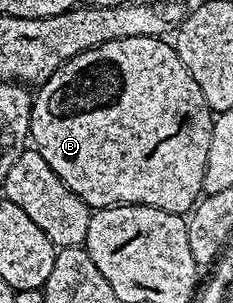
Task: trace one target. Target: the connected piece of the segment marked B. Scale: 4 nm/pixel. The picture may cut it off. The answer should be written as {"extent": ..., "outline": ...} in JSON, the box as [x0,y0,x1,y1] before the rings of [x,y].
{"extent":[30,37,214,217],"outline":[[[122,37],[118,41],[106,41],[94,49],[76,55],[66,61],[44,83],[39,84],[32,101],[32,120],[30,121],[30,143],[35,151],[46,157],[46,165],[58,173],[58,177],[71,191],[77,195],[89,209],[102,207],[122,207],[135,205],[138,207],[153,207],[166,213],[184,217],[191,212],[204,191],[204,174],[206,173],[206,157],[210,153],[210,137],[212,136],[212,121],[214,112],[208,106],[206,97],[202,97],[202,89],[198,89],[198,81],[190,77],[186,65],[178,57],[175,46],[163,38]]]}

